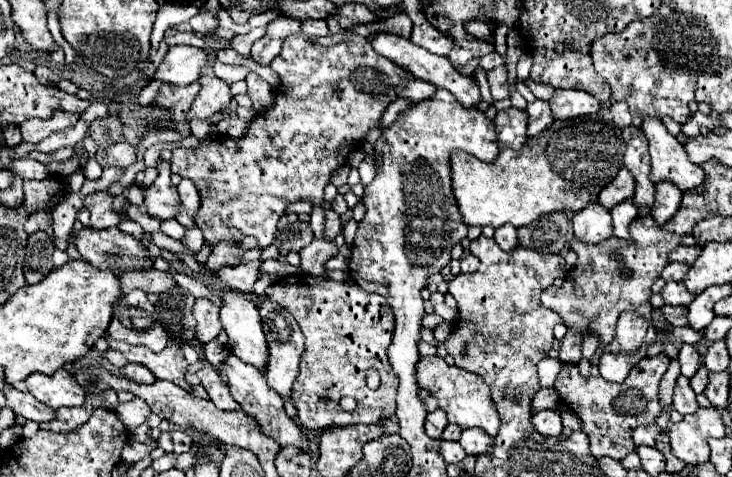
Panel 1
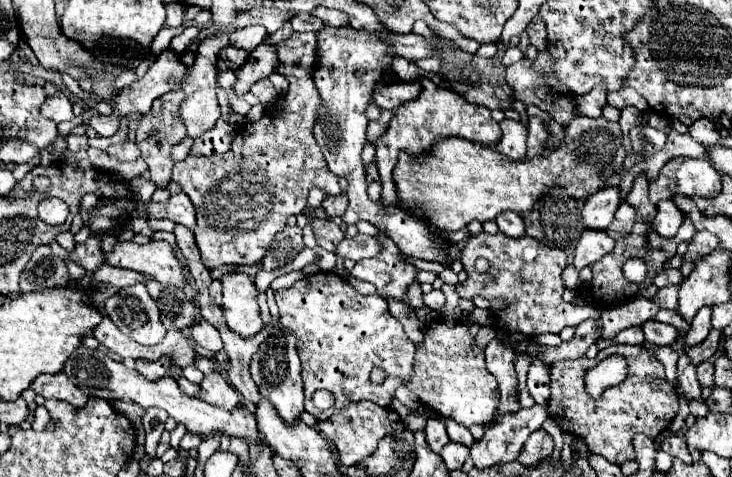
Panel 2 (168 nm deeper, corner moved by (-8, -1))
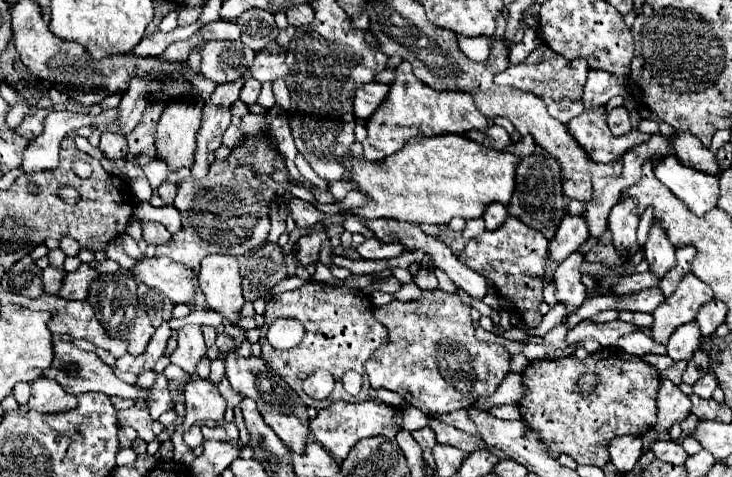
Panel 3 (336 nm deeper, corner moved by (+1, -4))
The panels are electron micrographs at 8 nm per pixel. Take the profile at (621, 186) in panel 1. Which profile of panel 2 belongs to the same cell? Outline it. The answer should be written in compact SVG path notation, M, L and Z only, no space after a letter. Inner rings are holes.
M606 187L590 195L582 207L582 225L606 229L612 223L620 203L622 203L620 187Z

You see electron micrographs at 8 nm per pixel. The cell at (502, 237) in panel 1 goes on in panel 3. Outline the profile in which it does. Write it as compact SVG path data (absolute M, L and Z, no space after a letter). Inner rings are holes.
M499 202L489 204L487 210L485 210L485 214L483 214L483 220L485 220L487 230L499 228L499 224L503 224L505 218L507 218L507 206L503 206L503 204L499 204Z

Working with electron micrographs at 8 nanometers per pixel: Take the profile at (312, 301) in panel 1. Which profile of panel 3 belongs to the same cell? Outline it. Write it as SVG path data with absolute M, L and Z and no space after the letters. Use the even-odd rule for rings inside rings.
M309 282L309 284L305 284L299 290L277 294L275 300L267 302L265 324L261 328L261 338L259 338L261 358L267 362L267 366L275 374L279 374L299 394L299 398L307 406L313 406L315 410L321 410L321 408L325 408L325 406L329 406L329 404L333 404L337 400L343 400L343 402L361 402L363 398L367 398L371 386L369 386L369 378L367 378L367 372L365 372L365 362L367 362L367 358L371 358L371 354L383 342L387 342L387 330L383 328L383 324L375 322L375 318L371 314L371 300L369 300L369 296L365 296L361 290L353 290L353 288L347 288L347 286L335 288L335 286L321 284L321 282ZM281 316L295 318L295 320L299 320L305 326L303 342L297 344L291 350L277 350L265 338L271 320L281 318ZM317 368L329 370L333 374L335 382L337 382L333 394L329 398L325 398L325 400L319 400L319 402L309 398L303 392L303 388L301 388L303 380L311 372L315 372ZM347 370L355 370L355 372L359 372L363 376L363 388L361 388L361 392L357 396L347 394L343 384L341 384L341 376Z

